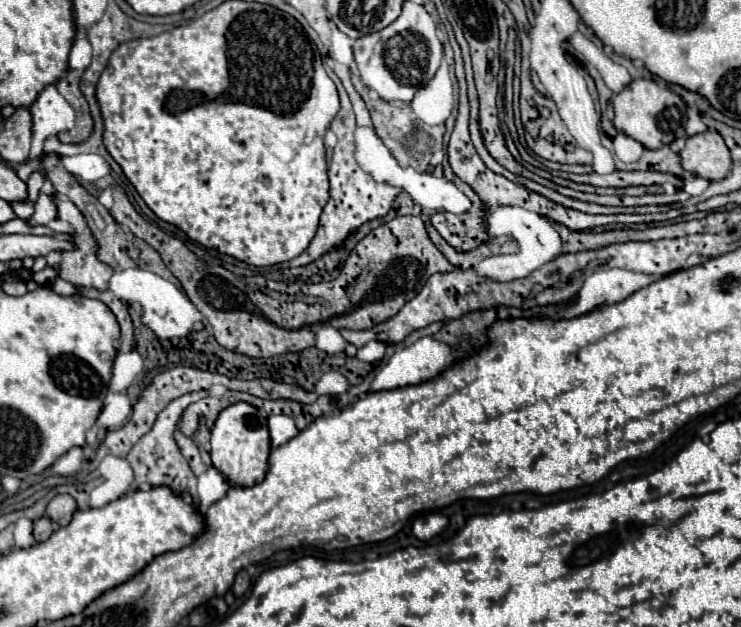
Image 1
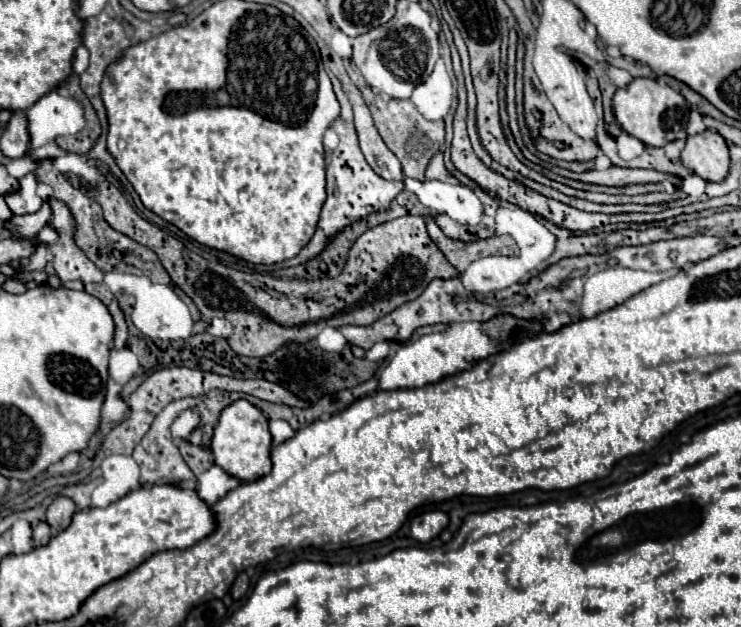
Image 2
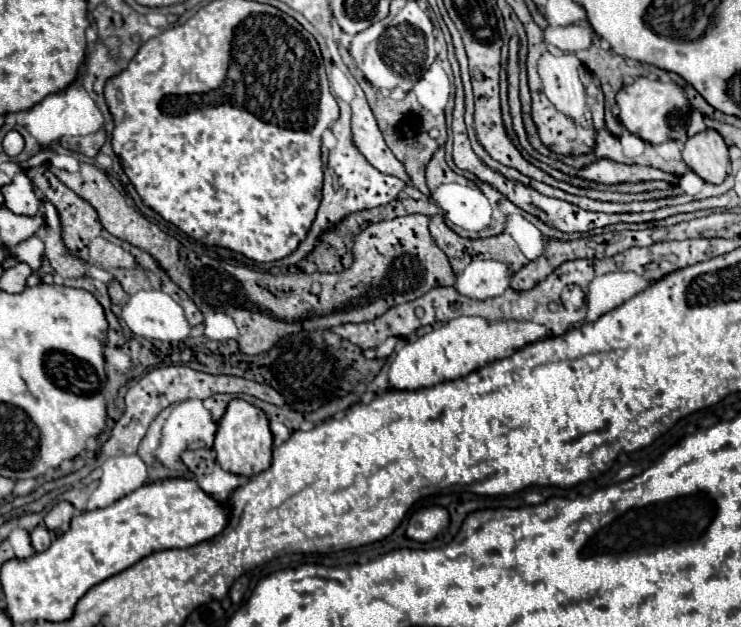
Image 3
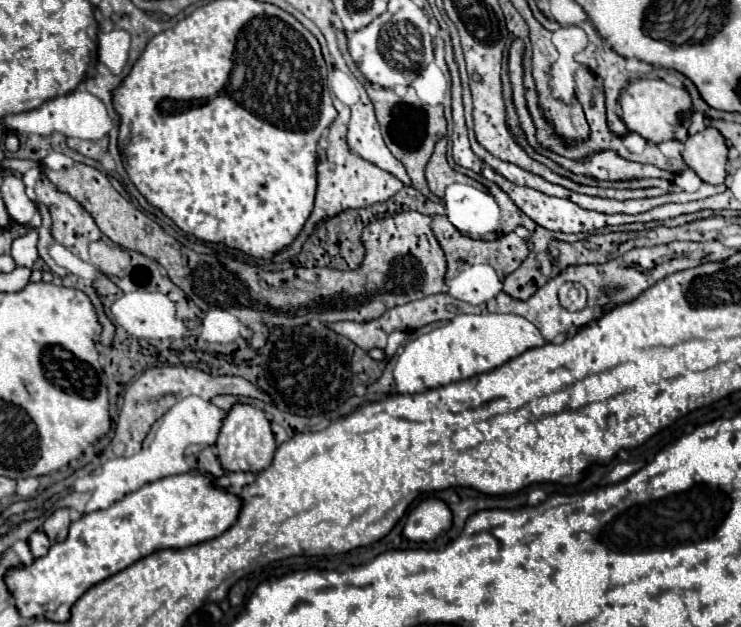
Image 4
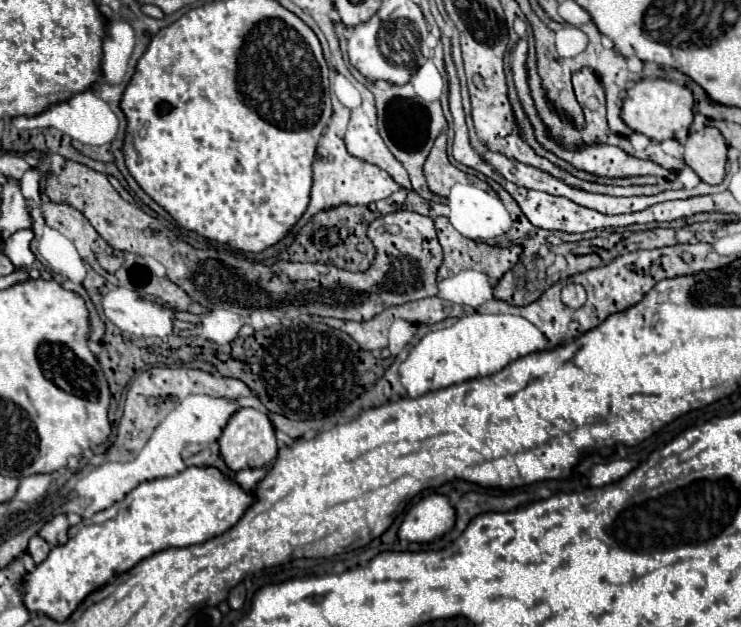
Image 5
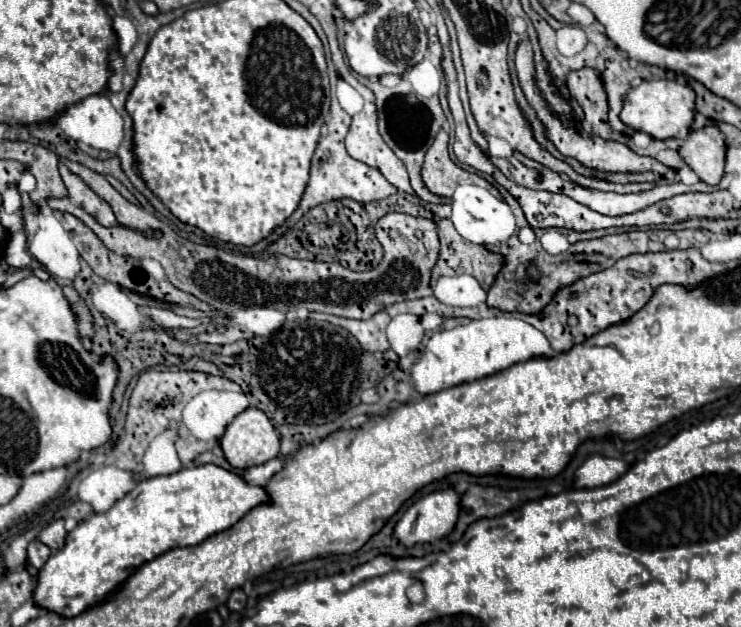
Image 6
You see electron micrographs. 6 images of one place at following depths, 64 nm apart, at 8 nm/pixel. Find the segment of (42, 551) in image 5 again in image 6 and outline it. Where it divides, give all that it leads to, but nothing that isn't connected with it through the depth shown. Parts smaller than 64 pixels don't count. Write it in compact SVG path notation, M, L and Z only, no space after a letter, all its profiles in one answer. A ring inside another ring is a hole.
M34 540L34 542L30 542L30 546L28 546L28 562L30 562L34 568L42 568L50 554L52 554L50 548L48 548L46 544L42 544L40 540Z

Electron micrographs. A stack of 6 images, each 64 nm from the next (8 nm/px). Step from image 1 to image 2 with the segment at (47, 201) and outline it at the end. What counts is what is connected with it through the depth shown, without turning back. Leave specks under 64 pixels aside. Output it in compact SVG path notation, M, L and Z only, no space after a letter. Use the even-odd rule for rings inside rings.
M44 200L42 208L34 214L26 214L26 216L14 216L12 220L8 220L8 228L16 234L16 236L36 236L52 218L52 208L50 204Z

